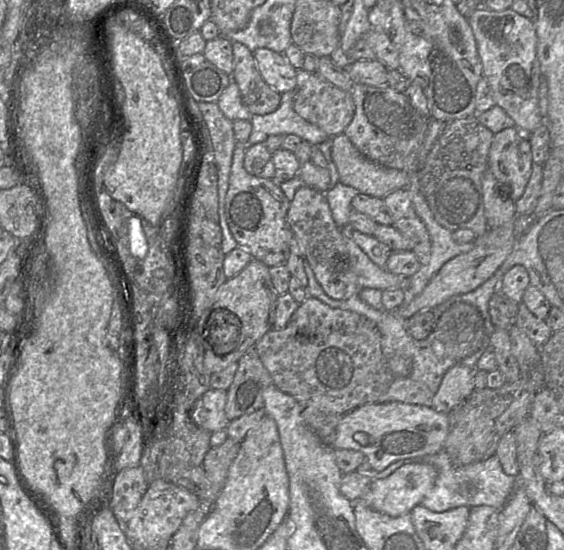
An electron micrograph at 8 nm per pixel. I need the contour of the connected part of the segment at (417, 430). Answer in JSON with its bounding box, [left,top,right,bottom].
[333,402,448,472]

